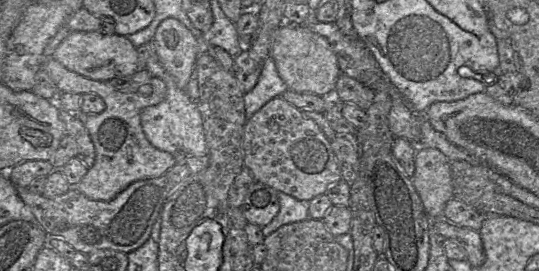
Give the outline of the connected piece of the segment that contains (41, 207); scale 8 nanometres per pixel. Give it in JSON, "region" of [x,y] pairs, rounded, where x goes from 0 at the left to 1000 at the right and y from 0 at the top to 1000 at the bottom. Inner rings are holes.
{"region":[[[327,605],[293,657],[247,672],[202,745],[169,738],[132,690],[102,731],[63,716],[52,694],[30,701],[35,731],[61,790],[65,819],[89,871],[115,878],[141,930],[160,941],[187,919],[237,937],[262,911],[276,878],[308,738],[353,646],[354,631],[345,605]]]}

